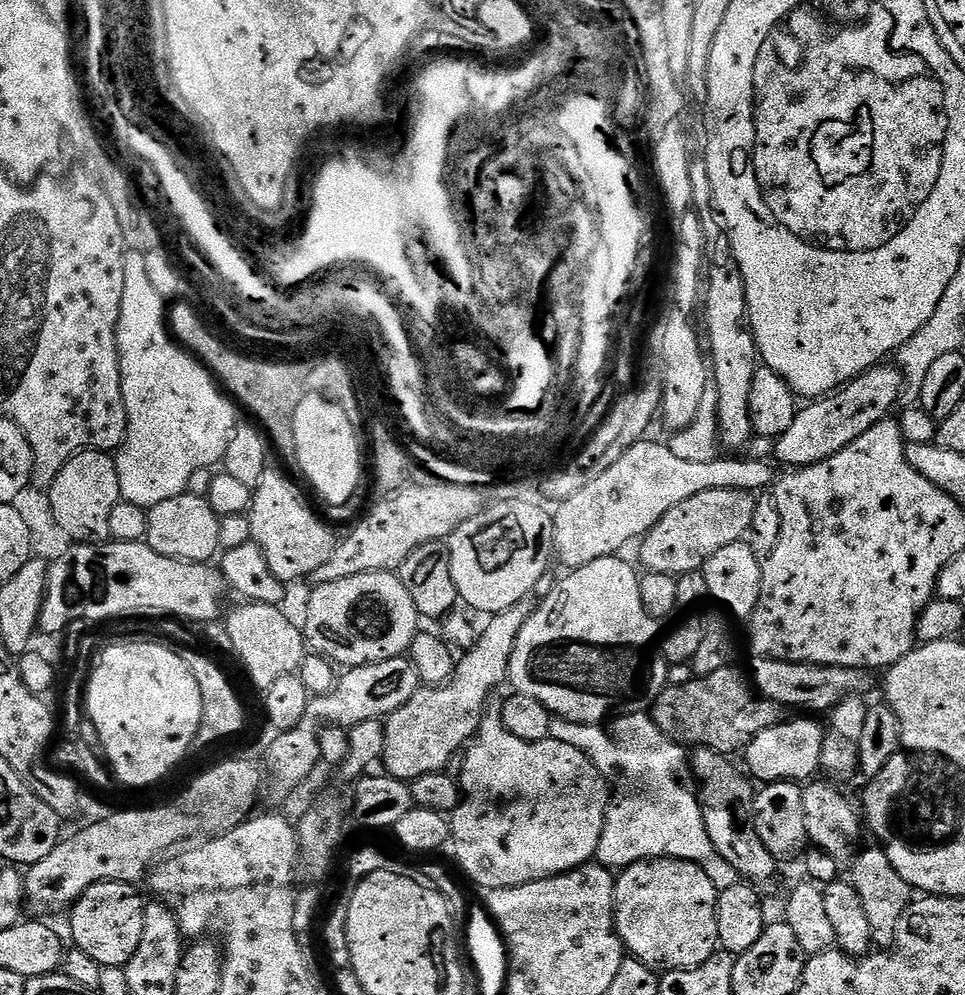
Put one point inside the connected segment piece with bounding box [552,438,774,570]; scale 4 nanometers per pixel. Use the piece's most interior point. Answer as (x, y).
(623, 502)

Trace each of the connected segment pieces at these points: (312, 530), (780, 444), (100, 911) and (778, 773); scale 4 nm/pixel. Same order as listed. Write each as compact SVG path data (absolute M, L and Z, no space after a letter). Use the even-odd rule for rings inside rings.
M276 466L268 467L262 474L246 515L250 518L252 543L258 545L262 554L266 554L266 562L274 578L284 585L292 586L295 580L307 581L318 566L330 562L330 554L338 543L337 537L332 537L331 530L316 517L307 498L300 493L299 486L290 477L283 476Z
M881 362L843 388L805 403L808 405L805 408L803 405L797 411L794 422L790 422L790 430L775 437L777 458L788 464L784 466L793 469L828 460L838 454L838 450L850 446L850 442L862 438L862 434L866 434L866 430L870 430L878 421L885 419L896 400L898 404L901 399L903 387L904 375L900 373L899 367L892 362Z
M102 882L86 889L70 909L73 924L71 943L86 950L86 954L90 954L90 958L94 958L94 962L98 962L101 968L123 968L130 962L130 958L134 958L134 950L138 950L146 900L136 891L130 884Z
M789 718L782 724L775 724L762 734L755 736L742 753L742 759L748 763L746 772L753 781L760 780L761 785L776 784L780 780L808 782L815 772L821 771L822 746L824 745L825 725L816 718Z

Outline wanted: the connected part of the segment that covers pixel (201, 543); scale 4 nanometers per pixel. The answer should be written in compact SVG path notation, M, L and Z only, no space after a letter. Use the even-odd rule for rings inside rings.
M187 494L178 498L166 498L158 506L148 509L148 534L146 542L158 554L175 560L189 560L195 564L211 561L221 551L218 542L220 517L202 496Z

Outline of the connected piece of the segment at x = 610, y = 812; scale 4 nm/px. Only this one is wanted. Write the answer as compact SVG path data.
M630 712L605 724L579 724L553 718L550 737L582 750L611 789L602 838L595 854L604 868L623 870L643 860L685 860L697 864L717 890L738 883L734 866L716 853L710 834L706 834L689 749L662 734L648 712Z

